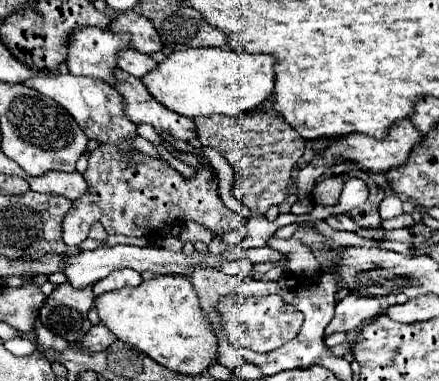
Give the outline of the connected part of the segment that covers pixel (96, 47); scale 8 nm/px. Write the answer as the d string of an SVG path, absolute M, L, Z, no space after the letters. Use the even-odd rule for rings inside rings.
M87 27L87 29L75 29L67 41L67 67L71 75L87 75L87 77L95 77L101 81L107 81L111 85L111 81L115 83L113 77L113 69L115 65L115 57L121 49L129 47L129 39L127 33L111 33L109 29L99 29L99 27Z

